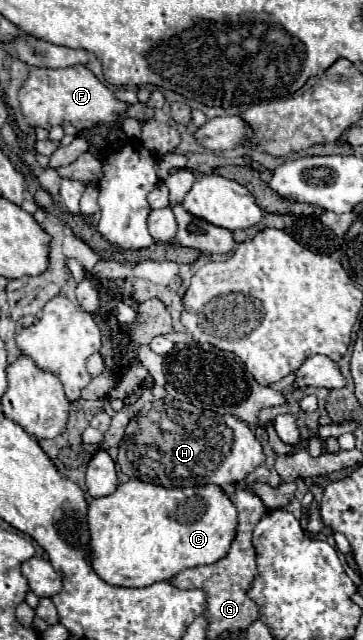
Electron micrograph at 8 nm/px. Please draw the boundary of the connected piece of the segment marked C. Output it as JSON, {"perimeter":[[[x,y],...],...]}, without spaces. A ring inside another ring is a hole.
{"perimeter":[[[128,480],[116,488],[114,494],[88,500],[88,530],[90,554],[88,562],[94,572],[112,586],[144,588],[154,582],[168,580],[178,572],[202,564],[212,564],[228,554],[232,534],[236,534],[236,508],[226,492],[218,486],[194,488],[164,488],[140,480]]]}

